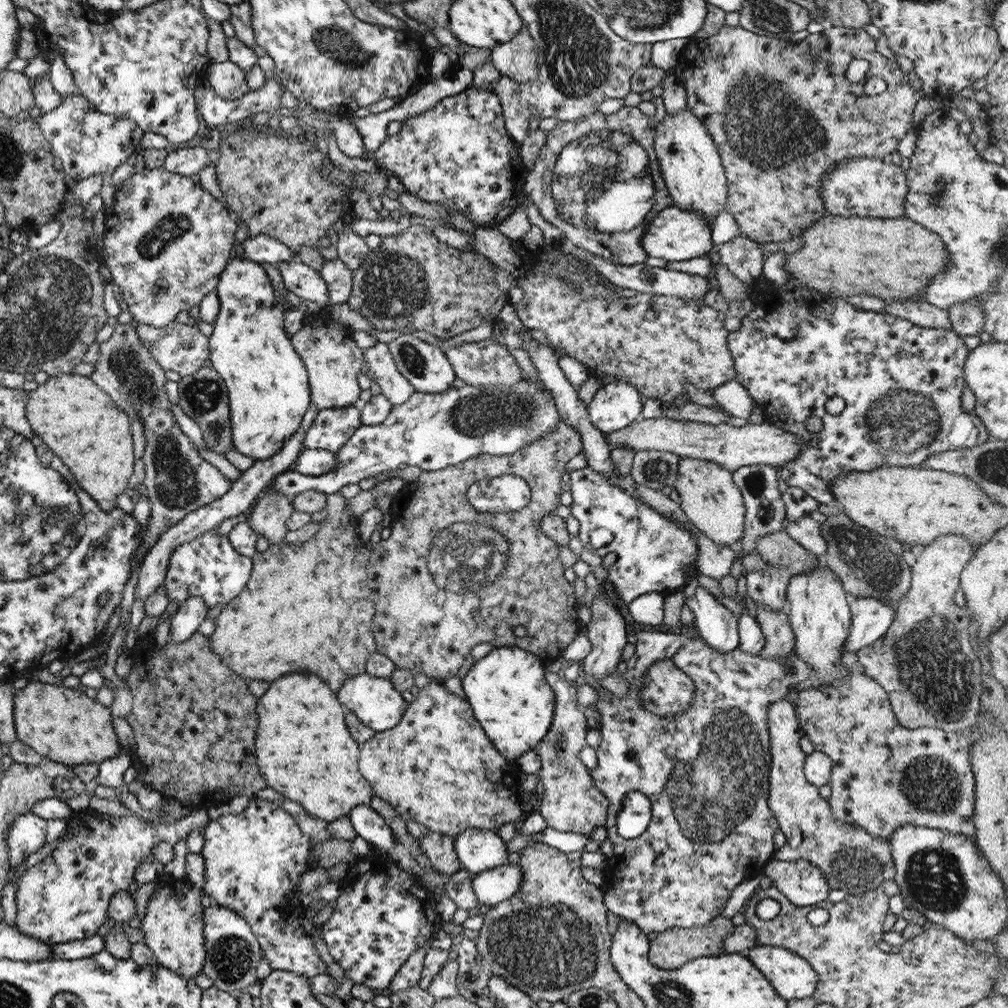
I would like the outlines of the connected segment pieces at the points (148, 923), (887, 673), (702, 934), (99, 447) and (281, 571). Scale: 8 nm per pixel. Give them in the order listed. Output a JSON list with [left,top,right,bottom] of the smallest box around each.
[[139,874,205,979],[857,534,981,734],[647,915,733,970],[25,373,133,516],[207,491,376,692]]

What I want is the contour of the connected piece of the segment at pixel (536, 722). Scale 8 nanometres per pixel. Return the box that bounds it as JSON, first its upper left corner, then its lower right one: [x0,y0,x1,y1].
[463,646,554,762]

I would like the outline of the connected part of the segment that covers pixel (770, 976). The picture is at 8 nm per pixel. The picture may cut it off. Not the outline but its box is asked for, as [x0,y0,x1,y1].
[747,944,815,1001]

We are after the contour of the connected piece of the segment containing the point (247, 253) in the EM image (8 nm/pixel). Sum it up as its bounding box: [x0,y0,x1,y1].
[232,235,297,265]

